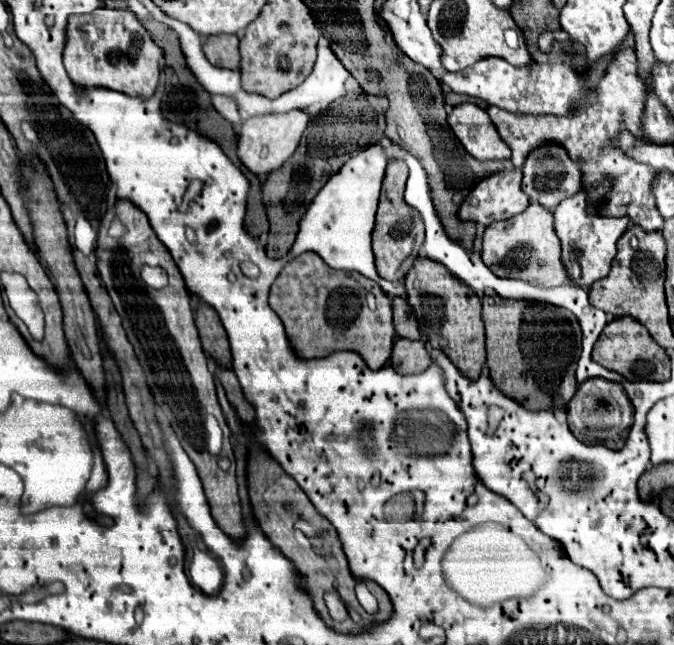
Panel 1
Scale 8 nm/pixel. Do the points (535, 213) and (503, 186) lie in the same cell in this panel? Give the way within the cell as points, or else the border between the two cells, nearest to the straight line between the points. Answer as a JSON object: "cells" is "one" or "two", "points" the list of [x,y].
{"cells":"two","points":[[487,227],[494,222],[514,218],[514,216],[522,214],[530,206],[531,202]]}

